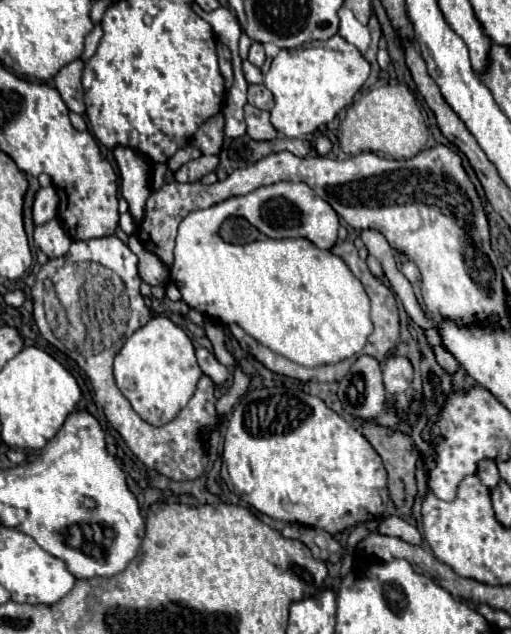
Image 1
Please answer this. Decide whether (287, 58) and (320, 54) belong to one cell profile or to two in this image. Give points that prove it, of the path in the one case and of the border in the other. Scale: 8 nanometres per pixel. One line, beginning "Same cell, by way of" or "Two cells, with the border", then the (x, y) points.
Same cell, by way of (303, 55)

